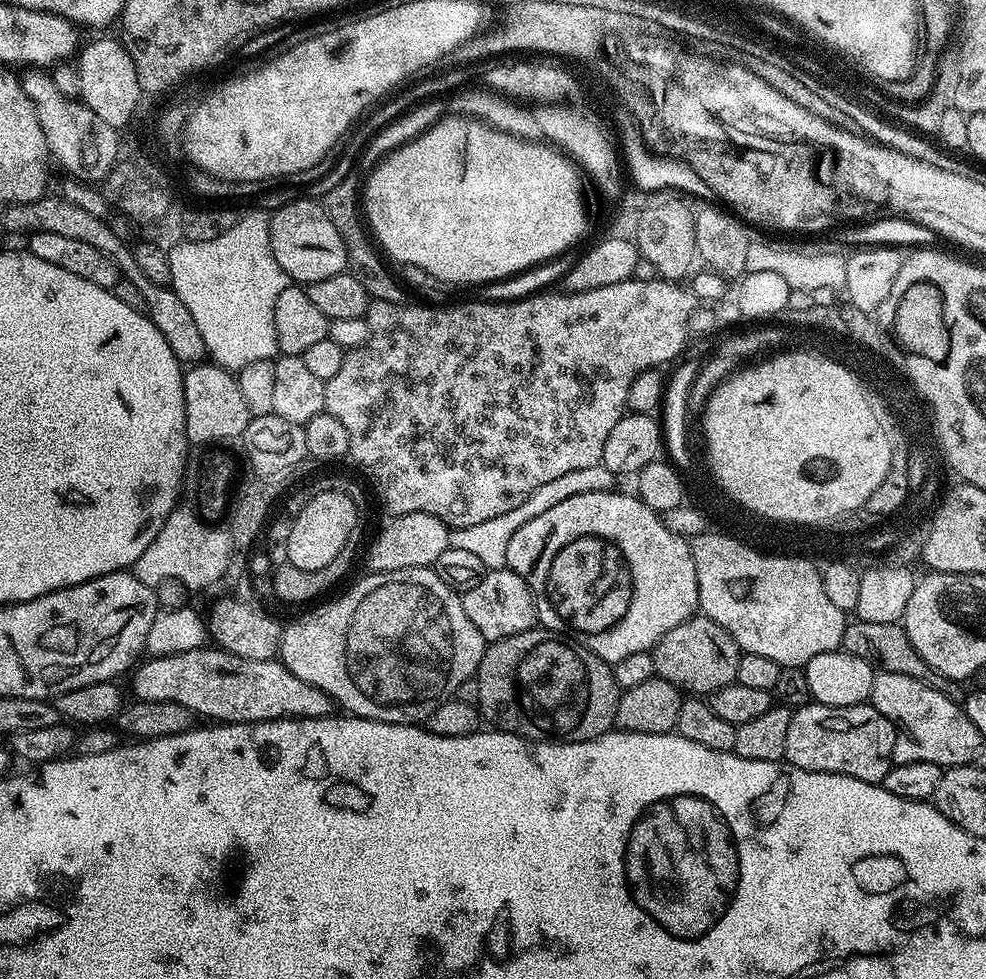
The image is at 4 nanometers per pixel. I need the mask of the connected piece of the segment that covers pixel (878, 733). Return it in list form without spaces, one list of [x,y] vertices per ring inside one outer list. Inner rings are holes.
[[[809,702],[793,711],[786,733],[784,760],[802,770],[849,776],[880,786],[892,769],[897,735],[896,725],[871,702],[845,708]]]

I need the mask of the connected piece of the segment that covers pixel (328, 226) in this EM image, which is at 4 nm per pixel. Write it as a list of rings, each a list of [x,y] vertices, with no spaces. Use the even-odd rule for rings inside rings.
[[[293,198],[290,203],[275,209],[270,216],[270,250],[282,266],[282,270],[288,276],[289,281],[300,286],[307,286],[314,282],[322,282],[322,278],[334,278],[334,274],[347,269],[346,247],[342,244],[341,235],[334,230],[333,223],[324,213],[324,209],[315,199]]]

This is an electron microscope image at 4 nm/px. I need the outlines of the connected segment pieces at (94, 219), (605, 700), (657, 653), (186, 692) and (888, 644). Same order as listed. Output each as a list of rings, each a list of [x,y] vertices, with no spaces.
[[[45,194],[39,196],[34,202],[10,204],[3,209],[3,212],[4,228],[8,232],[63,234],[66,238],[74,238],[77,242],[86,242],[94,246],[94,250],[102,250],[102,254],[106,254],[106,258],[110,258],[110,262],[114,262],[120,269],[121,277],[134,282],[134,286],[138,286],[142,298],[146,298],[148,303],[146,313],[148,319],[154,322],[154,326],[158,326],[162,338],[166,338],[166,343],[169,344],[170,350],[174,350],[181,365],[196,366],[205,359],[202,334],[198,331],[198,325],[194,323],[190,310],[186,310],[186,302],[182,302],[182,298],[178,298],[178,294],[173,292],[171,287],[150,282],[146,274],[138,270],[135,251],[124,245],[123,238],[107,224],[104,216],[90,214],[90,210],[82,210],[82,206],[74,206],[74,202],[64,199],[60,194],[56,196]]]
[[[534,626],[522,634],[491,641],[484,649],[484,657],[476,667],[480,715],[493,729],[512,732],[529,741],[563,742],[573,744],[593,740],[613,731],[622,689],[616,685],[612,665],[598,654],[571,638],[551,632],[549,628]]]
[[[703,614],[682,622],[682,626],[674,626],[670,634],[666,634],[656,643],[651,653],[656,675],[684,694],[711,694],[722,686],[733,683],[738,670],[738,658],[742,654],[731,634],[722,630],[718,622]]]
[[[215,646],[186,654],[154,656],[145,659],[135,672],[132,688],[136,691],[136,700],[178,702],[178,706],[186,706],[197,717],[209,716],[212,722],[242,724],[327,716],[334,708],[334,701],[321,688],[302,682],[302,678],[295,676],[279,659],[238,658]]]
[[[853,619],[844,625],[840,648],[870,662],[873,669],[890,674],[906,674],[906,678],[918,678],[918,682],[926,682],[926,686],[946,694],[946,698],[951,700],[960,702],[966,695],[965,685],[961,681],[951,680],[943,676],[941,672],[935,672],[930,662],[926,662],[926,658],[922,658],[922,654],[914,650],[914,642],[910,642],[903,623],[891,624],[890,622],[866,622]]]

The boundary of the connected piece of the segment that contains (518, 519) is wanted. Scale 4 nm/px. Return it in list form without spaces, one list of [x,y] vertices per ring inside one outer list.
[[[601,463],[586,466],[586,470],[570,470],[570,474],[562,474],[562,478],[554,478],[554,482],[546,482],[546,486],[538,486],[538,490],[534,490],[534,494],[530,494],[530,498],[526,498],[526,502],[522,502],[522,506],[509,510],[507,514],[498,514],[498,518],[478,522],[478,526],[451,529],[448,533],[448,546],[454,550],[466,550],[473,553],[490,570],[503,569],[506,565],[506,549],[510,546],[510,538],[514,538],[514,534],[518,534],[518,530],[522,526],[526,526],[526,522],[530,522],[530,518],[538,518],[538,514],[546,514],[546,510],[550,510],[550,506],[558,506],[558,502],[566,502],[566,498],[574,498],[574,494],[613,491],[617,487],[616,483],[618,483],[616,473],[606,470]]]

